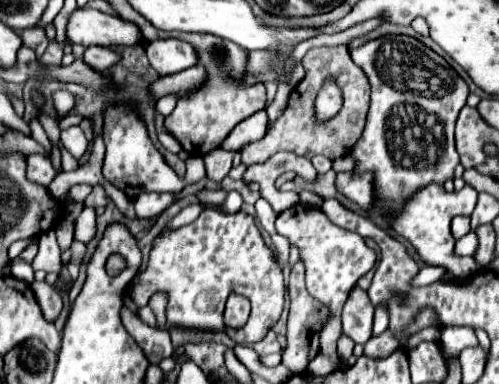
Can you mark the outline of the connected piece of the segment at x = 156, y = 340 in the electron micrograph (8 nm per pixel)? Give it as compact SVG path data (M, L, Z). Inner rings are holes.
M129 307L121 309L121 321L137 345L141 345L145 357L149 357L149 363L157 365L161 359L171 357L173 345L167 331L145 325Z

